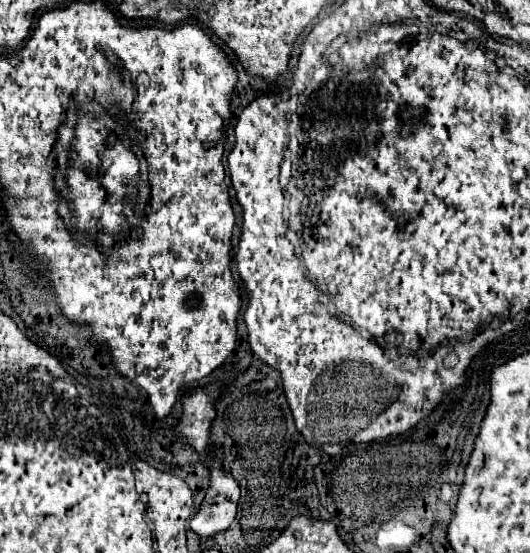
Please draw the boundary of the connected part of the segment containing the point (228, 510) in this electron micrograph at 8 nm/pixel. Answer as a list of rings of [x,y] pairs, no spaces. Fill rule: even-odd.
[[[213,463],[209,491],[197,515],[191,519],[189,527],[201,537],[221,533],[235,519],[237,503],[239,503],[239,483],[231,475],[225,475],[219,463]]]

